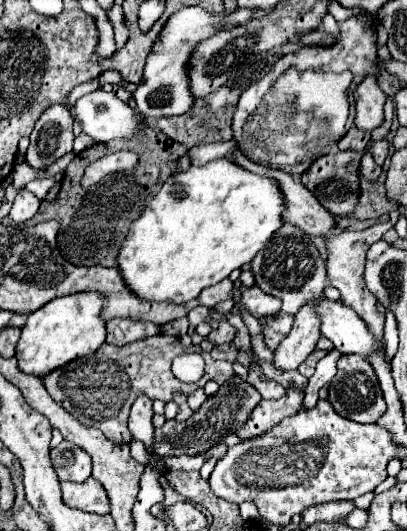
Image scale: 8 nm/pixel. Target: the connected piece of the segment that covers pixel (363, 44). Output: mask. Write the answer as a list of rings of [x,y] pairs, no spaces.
[[[358,16],[358,18],[350,18],[346,22],[340,22],[340,36],[338,42],[334,46],[322,48],[322,46],[310,46],[310,48],[300,48],[294,54],[286,54],[280,60],[277,60],[258,82],[252,83],[240,96],[237,107],[232,118],[233,138],[236,142],[240,142],[242,138],[243,126],[248,116],[256,110],[256,104],[260,103],[264,92],[276,82],[276,76],[280,76],[280,72],[286,72],[290,66],[294,66],[296,70],[304,70],[304,68],[316,68],[322,72],[342,72],[342,70],[350,70],[352,72],[352,86],[348,91],[353,91],[360,78],[364,78],[366,74],[376,74],[372,72],[372,56],[376,56],[376,32],[374,26],[370,24],[370,20],[366,16]]]

